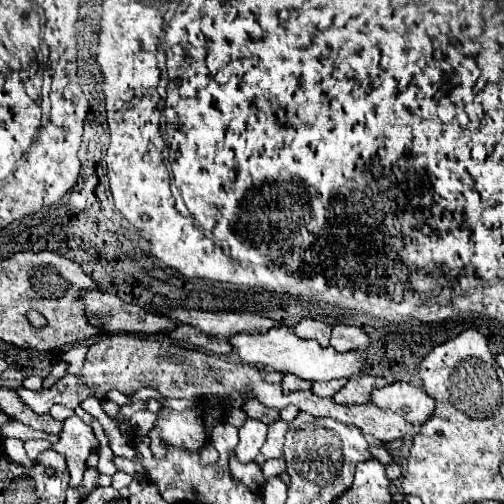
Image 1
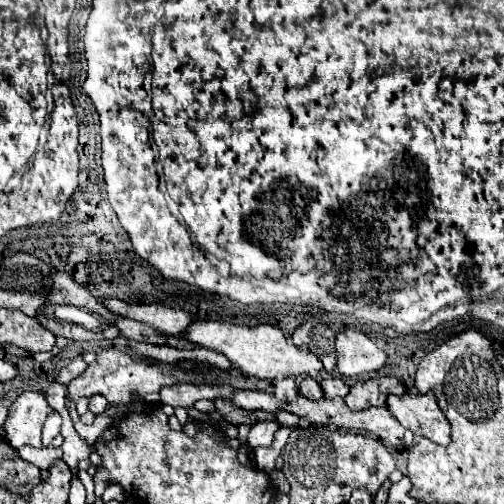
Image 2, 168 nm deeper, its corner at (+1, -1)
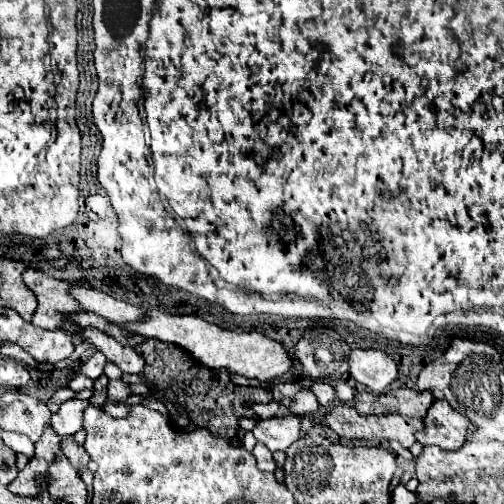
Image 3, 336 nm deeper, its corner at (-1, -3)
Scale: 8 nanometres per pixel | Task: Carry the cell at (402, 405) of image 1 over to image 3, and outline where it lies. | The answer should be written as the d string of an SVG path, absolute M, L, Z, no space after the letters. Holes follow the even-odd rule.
M436 399L430 405L422 423L424 429L416 431L416 439L422 445L438 445L448 451L458 449L466 439L466 431L472 429L468 419L460 417L460 413L456 413L448 401L442 399Z

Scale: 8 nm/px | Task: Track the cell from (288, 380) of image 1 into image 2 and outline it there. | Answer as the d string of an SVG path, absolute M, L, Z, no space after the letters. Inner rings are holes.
M304 377L300 381L300 395L306 397L306 399L316 399L318 401L318 399L324 397L324 391L312 377Z

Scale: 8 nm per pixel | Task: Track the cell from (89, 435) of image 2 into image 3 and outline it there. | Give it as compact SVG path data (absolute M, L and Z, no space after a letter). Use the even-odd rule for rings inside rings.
M62 437L61 451L68 457L70 462L80 471L82 480L88 490L89 496L93 491L93 473L88 469L88 463L92 461L92 457L88 455L83 445L75 443L71 437Z

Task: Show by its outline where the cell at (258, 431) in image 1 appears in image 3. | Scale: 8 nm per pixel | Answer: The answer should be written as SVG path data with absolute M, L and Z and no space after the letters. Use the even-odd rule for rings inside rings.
M272 417L256 423L252 429L258 443L266 445L270 451L284 451L300 437L300 417Z

